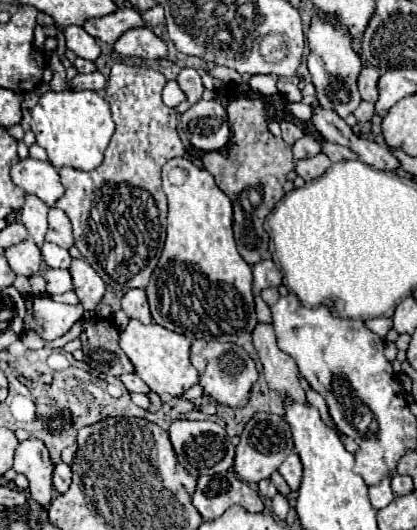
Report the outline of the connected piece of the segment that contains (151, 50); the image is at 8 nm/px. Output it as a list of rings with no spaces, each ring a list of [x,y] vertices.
[[[134,28],[120,36],[120,40],[114,44],[114,50],[124,56],[136,56],[144,60],[156,60],[164,58],[168,54],[168,48],[162,38],[158,38],[150,28]]]

